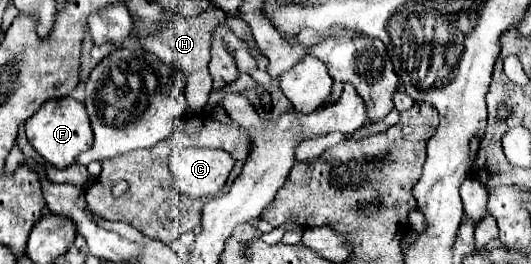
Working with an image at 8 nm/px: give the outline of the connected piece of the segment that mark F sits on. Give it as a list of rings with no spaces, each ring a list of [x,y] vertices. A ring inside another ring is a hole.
[[[59,98],[45,102],[25,124],[25,134],[29,144],[55,168],[67,168],[75,162],[75,156],[93,146],[93,132],[89,124],[89,114],[81,102],[75,98]]]

